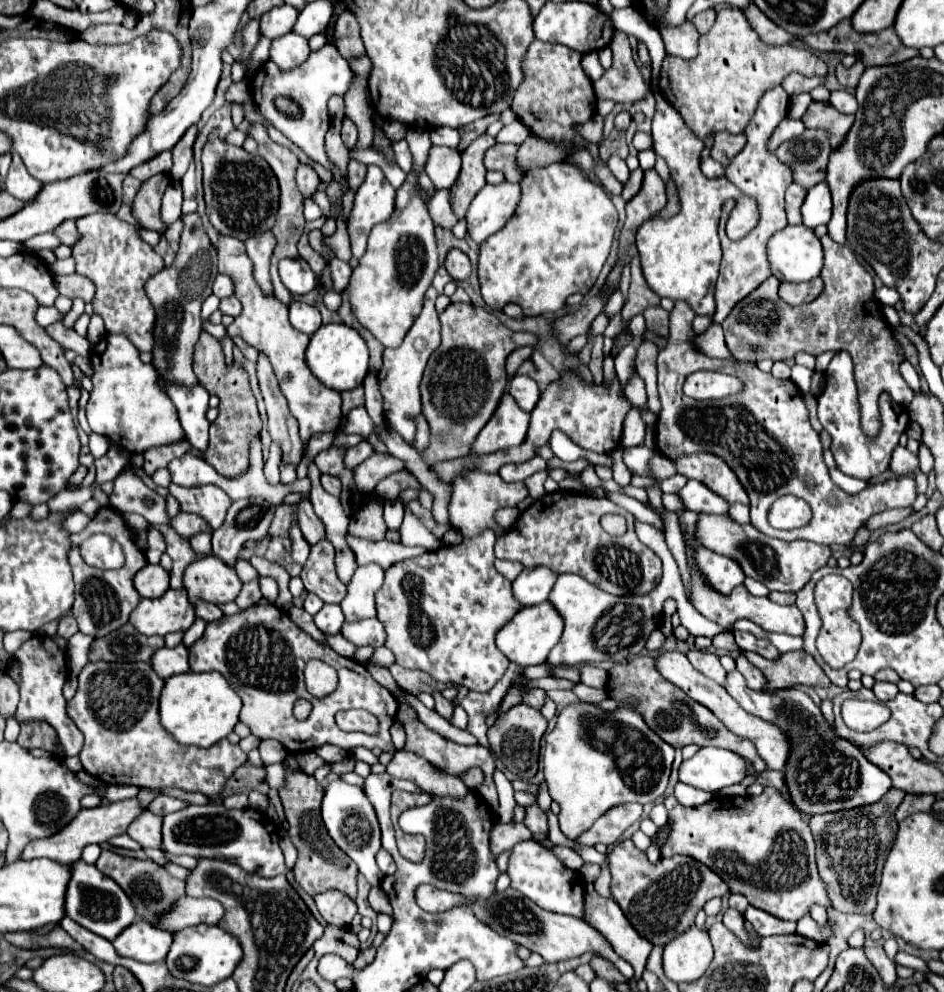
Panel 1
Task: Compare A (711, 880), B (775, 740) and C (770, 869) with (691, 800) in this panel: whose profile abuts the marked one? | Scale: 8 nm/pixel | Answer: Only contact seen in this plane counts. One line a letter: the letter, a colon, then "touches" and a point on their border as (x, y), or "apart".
A: apart
B: apart
C: touches (689, 806)

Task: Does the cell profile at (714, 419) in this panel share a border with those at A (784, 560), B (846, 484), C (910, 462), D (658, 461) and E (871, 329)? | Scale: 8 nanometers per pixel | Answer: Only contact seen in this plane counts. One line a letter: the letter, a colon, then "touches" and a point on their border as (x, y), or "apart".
A: touches (787, 540)
B: touches (843, 489)
C: touches (904, 475)
D: touches (664, 455)
E: touches (744, 362)

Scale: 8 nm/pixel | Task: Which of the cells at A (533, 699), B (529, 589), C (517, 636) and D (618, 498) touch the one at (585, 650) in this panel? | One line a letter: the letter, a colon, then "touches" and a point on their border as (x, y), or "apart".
A: apart
B: touches (553, 587)
C: touches (562, 629)
D: touches (649, 523)

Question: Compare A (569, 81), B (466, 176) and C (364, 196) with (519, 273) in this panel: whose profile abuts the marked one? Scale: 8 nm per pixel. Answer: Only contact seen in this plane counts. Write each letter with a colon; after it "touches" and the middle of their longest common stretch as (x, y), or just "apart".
A: touches (604, 189)
B: apart
C: apart

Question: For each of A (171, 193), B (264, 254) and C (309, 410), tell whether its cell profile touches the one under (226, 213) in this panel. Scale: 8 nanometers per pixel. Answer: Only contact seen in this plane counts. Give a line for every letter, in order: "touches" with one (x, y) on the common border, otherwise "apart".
A: apart
B: touches (257, 234)
C: touches (233, 237)

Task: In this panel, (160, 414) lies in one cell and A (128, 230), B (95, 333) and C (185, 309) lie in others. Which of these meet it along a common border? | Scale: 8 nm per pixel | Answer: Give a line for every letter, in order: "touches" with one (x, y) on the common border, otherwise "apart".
A: touches (127, 337)
B: touches (100, 339)
C: touches (158, 375)

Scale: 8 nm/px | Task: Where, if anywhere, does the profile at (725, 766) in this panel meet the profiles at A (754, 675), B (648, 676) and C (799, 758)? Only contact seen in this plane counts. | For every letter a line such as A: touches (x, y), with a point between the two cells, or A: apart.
A: apart
B: touches (725, 749)
C: apart

